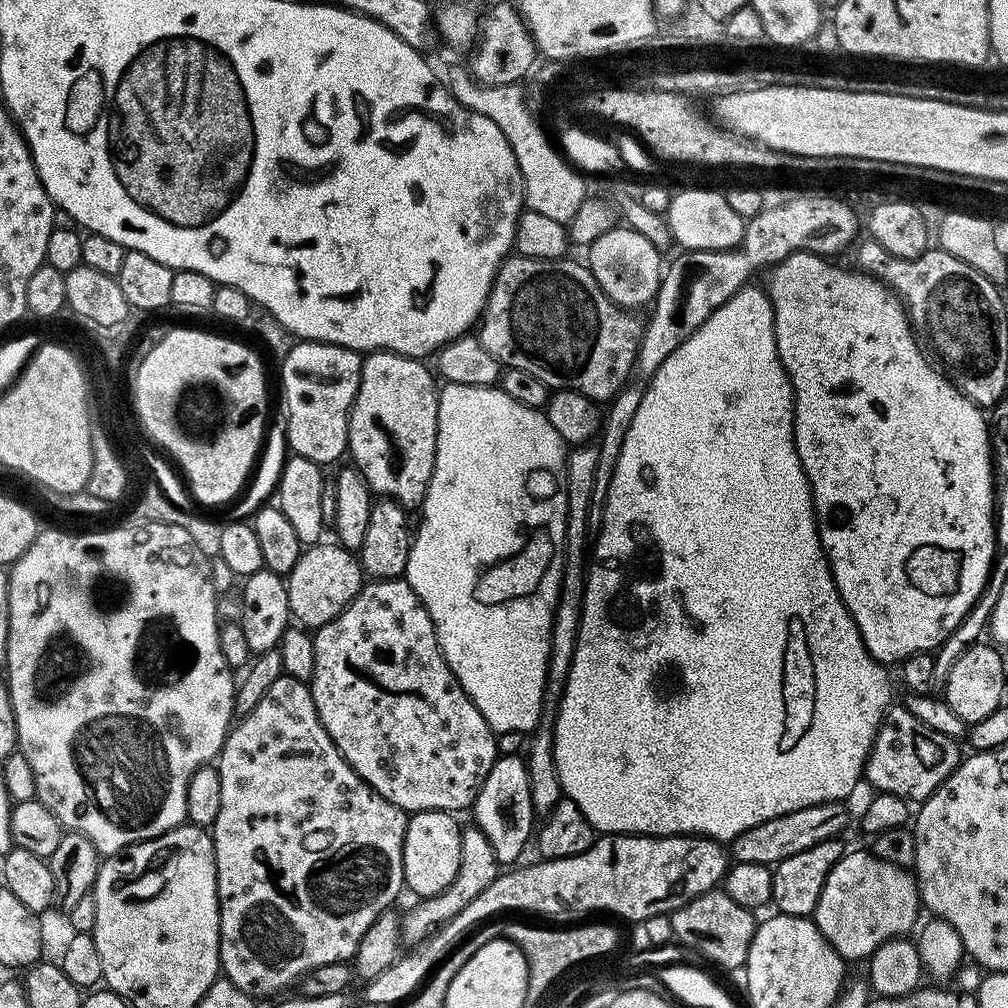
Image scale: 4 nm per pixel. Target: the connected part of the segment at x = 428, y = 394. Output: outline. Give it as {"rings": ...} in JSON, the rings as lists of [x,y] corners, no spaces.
{"rings":[[[377,350],[367,353],[360,365],[360,385],[356,391],[356,401],[348,413],[347,455],[352,456],[351,463],[366,478],[369,488],[377,497],[394,500],[408,510],[423,505],[436,461],[436,431],[440,425],[438,380],[433,369],[428,369],[424,364],[427,363],[423,359],[403,356],[397,352]]]}

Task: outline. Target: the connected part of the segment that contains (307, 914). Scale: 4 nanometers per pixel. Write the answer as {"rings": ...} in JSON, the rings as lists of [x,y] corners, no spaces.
{"rings":[[[276,694],[263,696],[262,699],[255,701],[251,705],[252,713],[245,718],[244,724],[240,724],[229,731],[224,747],[218,753],[218,771],[220,773],[220,805],[218,806],[218,818],[210,825],[210,835],[212,845],[216,851],[216,893],[220,899],[220,950],[222,953],[222,972],[226,979],[234,986],[238,986],[243,993],[251,996],[255,1000],[262,1000],[268,996],[274,995],[276,992],[290,985],[303,972],[311,973],[313,970],[327,967],[328,964],[338,963],[340,961],[351,961],[355,957],[362,942],[363,935],[370,930],[370,926],[375,920],[386,910],[391,909],[396,904],[395,900],[399,898],[400,891],[405,891],[404,883],[404,835],[406,834],[406,826],[408,825],[408,816],[400,808],[395,808],[390,802],[386,802],[382,797],[375,795],[369,788],[367,781],[363,780],[349,764],[347,764],[340,755],[339,750],[333,745],[332,741],[327,738],[321,740],[300,740],[304,736],[304,724],[296,717],[296,704],[292,700],[280,701]]]}

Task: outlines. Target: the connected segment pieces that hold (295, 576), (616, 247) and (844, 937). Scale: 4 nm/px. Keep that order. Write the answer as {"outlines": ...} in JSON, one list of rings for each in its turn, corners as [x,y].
{"outlines":[[[[338,542],[309,544],[301,551],[294,570],[286,573],[288,611],[293,621],[309,630],[329,624],[344,613],[350,601],[360,593],[366,577],[355,551],[343,548]]],[[[617,226],[612,228],[602,238],[598,238],[593,244],[587,245],[588,260],[586,266],[594,274],[597,286],[606,293],[609,300],[621,309],[640,308],[651,305],[656,298],[656,292],[660,288],[662,275],[662,260],[660,264],[660,252],[646,238],[643,231],[636,231],[629,226]]],[[[848,850],[826,878],[814,919],[835,952],[852,962],[863,961],[888,940],[907,937],[908,931],[917,927],[919,912],[922,912],[920,889],[916,886],[915,875],[907,867],[887,864],[868,850]]]]}

